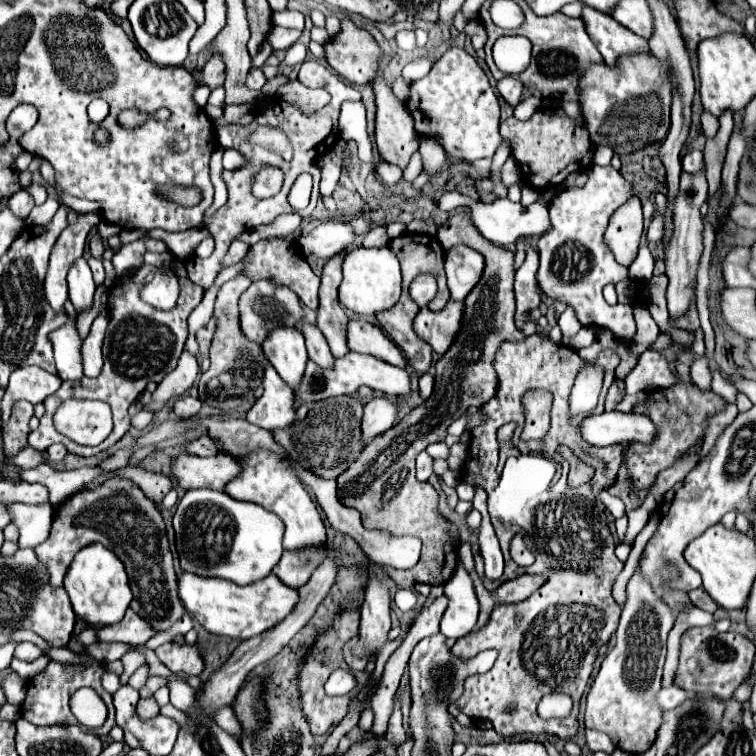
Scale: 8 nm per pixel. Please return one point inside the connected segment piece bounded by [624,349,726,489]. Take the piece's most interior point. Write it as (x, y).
(679, 413)

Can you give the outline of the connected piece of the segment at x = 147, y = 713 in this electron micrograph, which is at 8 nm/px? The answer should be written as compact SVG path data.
M148 697L148 699L140 699L138 701L138 713L140 717L148 719L148 717L156 717L158 715L158 703L154 697Z

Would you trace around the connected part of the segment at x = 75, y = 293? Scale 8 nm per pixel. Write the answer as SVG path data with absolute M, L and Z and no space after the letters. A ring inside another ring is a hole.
M82 257L68 271L68 291L70 291L70 301L76 309L76 315L92 309L96 283L92 279L86 259L82 259Z

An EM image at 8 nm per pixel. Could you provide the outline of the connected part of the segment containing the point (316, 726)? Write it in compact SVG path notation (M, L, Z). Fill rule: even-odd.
M344 609L332 623L332 627L328 631L324 631L320 637L316 637L316 643L312 647L312 651L308 653L308 657L304 659L302 663L302 669L300 669L300 695L302 695L302 711L304 711L304 717L312 729L312 735L326 735L330 731L332 725L336 725L338 721L342 721L342 717L346 715L348 711L348 703L354 695L358 695L366 685L368 685L368 679L370 675L366 675L364 671L356 671L354 677L356 681L362 681L362 685L358 685L350 695L344 695L344 697L328 697L324 693L324 683L328 679L328 675L334 671L334 669L348 669L344 659L342 659L342 647L344 643L358 635L358 621L360 621L360 613L356 609Z

